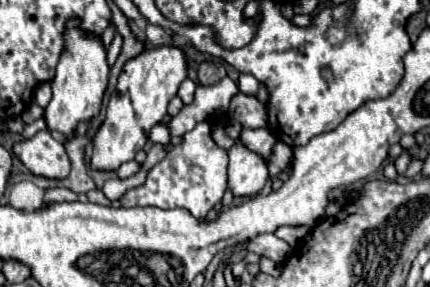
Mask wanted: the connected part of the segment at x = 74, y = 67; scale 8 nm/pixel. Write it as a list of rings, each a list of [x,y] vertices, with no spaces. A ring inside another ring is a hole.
[[[69,21],[65,33],[65,55],[61,55],[59,59],[57,75],[51,81],[53,97],[45,107],[47,131],[57,131],[65,137],[65,141],[69,141],[77,133],[79,121],[91,121],[93,117],[97,117],[107,89],[107,75],[109,65],[101,39],[81,35],[81,31],[77,31],[77,21]]]

